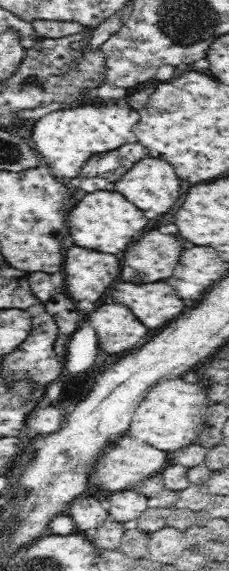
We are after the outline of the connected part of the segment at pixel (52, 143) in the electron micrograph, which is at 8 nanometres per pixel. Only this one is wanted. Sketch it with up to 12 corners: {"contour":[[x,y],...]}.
{"contour":[[130,105],[63,108],[36,120],[32,144],[57,178],[136,141]]}

